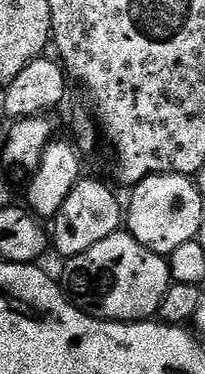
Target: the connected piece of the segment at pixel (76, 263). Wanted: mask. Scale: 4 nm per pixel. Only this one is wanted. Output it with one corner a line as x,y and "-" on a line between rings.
126,229
114,231
105,237
105,241
93,245
93,249
85,249
85,253
66,260
62,265
61,286
71,298
71,303
95,319
108,319
114,323
154,320
158,316
161,301
173,282
170,262
164,256
145,249
145,245
138,243

